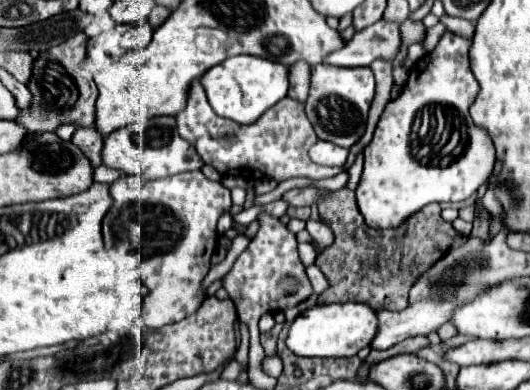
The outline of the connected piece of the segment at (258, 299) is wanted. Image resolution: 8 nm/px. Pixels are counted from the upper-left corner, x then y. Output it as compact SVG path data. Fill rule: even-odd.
M261 216L261 228L257 236L249 242L249 246L237 256L233 268L223 276L223 288L229 292L229 298L233 300L237 308L239 322L247 324L249 332L259 332L257 322L263 312L275 312L285 310L289 306L299 304L309 296L309 278L305 274L305 266L301 264L297 256L297 240L295 234L287 230L277 218ZM293 278L297 282L297 292L283 294L283 280Z

